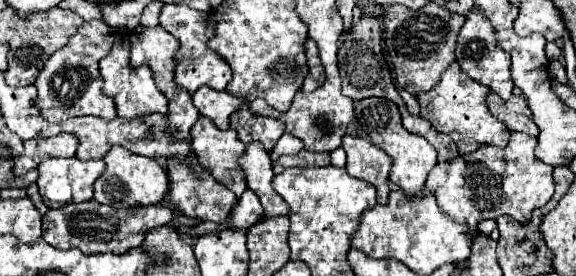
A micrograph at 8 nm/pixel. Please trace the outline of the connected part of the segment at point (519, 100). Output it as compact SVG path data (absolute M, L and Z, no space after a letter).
M488 92L486 106L494 118L504 122L510 132L526 132L530 136L538 134L538 126L532 122L530 108L524 96L510 96L510 100L500 100L498 94Z

